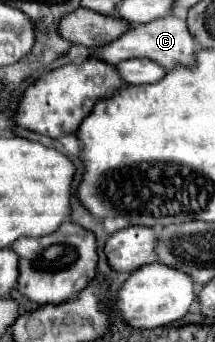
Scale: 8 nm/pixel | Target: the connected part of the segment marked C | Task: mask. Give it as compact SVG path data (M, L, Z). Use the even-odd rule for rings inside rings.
M166 16L162 20L154 20L150 24L138 24L138 26L130 28L120 38L108 42L102 48L96 48L90 54L90 58L96 58L96 60L100 60L104 64L110 64L110 66L116 66L118 62L128 60L128 58L148 58L148 60L156 62L158 66L170 70L176 64L188 64L190 66L196 50L198 50L198 46L194 42L192 34L188 32L186 20L180 20L176 16Z

